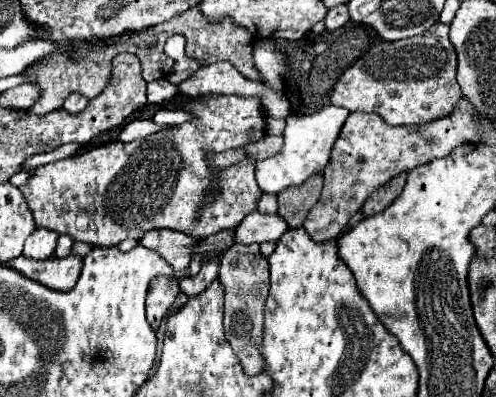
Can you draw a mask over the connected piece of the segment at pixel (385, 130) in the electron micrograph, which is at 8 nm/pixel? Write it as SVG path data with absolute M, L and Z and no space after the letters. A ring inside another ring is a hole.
M461 97L457 109L443 119L421 125L387 125L375 113L351 113L333 145L331 161L323 173L325 183L319 201L309 211L303 229L315 243L337 239L347 227L349 219L361 209L365 199L381 185L403 171L411 171L437 157L447 157L455 147L465 143L479 143L477 121L473 121L471 103Z

